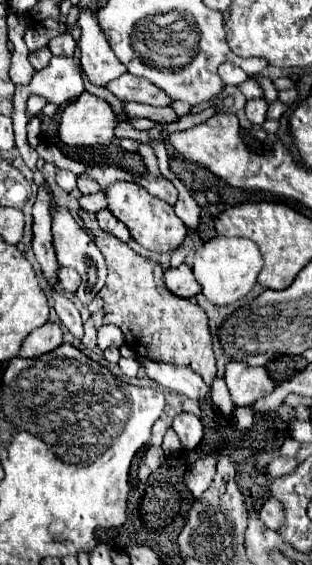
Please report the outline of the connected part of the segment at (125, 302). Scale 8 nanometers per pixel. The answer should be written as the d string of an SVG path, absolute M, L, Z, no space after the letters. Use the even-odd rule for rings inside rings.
M79 209L79 219L83 221L85 229L91 233L97 247L105 255L109 275L107 283L101 289L101 297L105 301L105 321L117 325L123 335L125 343L137 353L153 361L175 363L191 367L201 379L211 385L215 379L215 357L213 357L213 337L209 329L207 315L197 303L189 299L181 299L169 293L163 281L163 269L153 259L137 255L127 243L117 241L111 233L105 233L93 213Z

